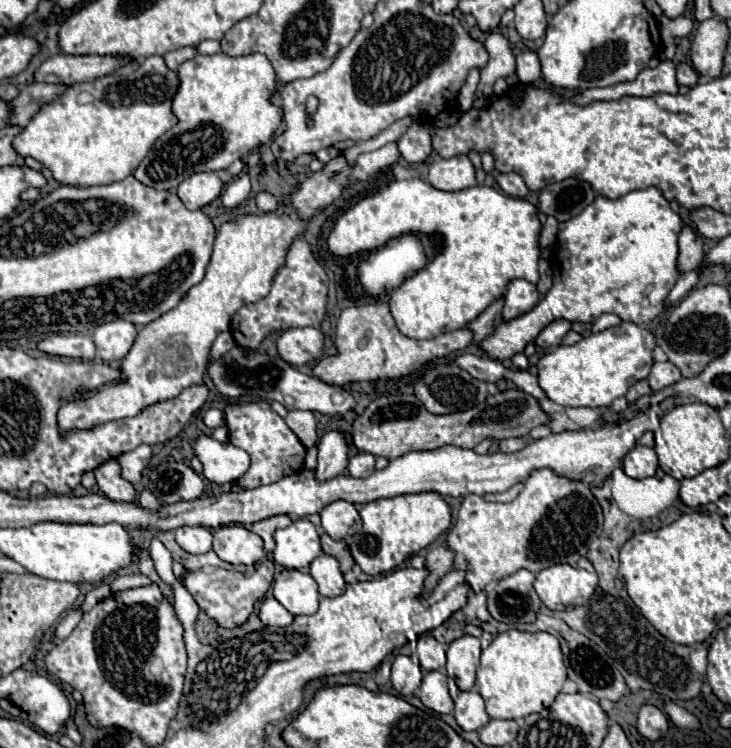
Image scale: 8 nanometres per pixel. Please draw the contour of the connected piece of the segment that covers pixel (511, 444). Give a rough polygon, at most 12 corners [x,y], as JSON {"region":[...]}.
{"region":[[526,437],[502,439],[500,453],[516,453],[528,443]]}

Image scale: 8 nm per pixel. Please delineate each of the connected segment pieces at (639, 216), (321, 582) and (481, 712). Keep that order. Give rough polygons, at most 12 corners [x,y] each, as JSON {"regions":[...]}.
{"regions":[[[656,187],[560,223],[560,277],[478,349],[512,359],[556,319],[662,313],[682,219]],[[318,555],[310,563],[310,575],[320,595],[338,597],[346,581],[338,561]],[[478,691],[460,693],[454,717],[464,731],[490,721]]]}

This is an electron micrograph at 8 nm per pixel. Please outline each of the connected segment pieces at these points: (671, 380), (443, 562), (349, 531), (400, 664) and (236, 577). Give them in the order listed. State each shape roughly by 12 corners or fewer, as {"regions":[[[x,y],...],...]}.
{"regions":[[[654,363],[648,375],[652,391],[674,385],[682,373],[672,363]],[[438,545],[426,553],[426,593],[454,569],[454,551]],[[332,501],[320,511],[322,529],[332,539],[362,527],[350,501]],[[406,655],[392,663],[392,685],[414,695],[422,681],[420,665]],[[190,571],[184,587],[222,629],[244,625],[274,581],[254,573]]]}

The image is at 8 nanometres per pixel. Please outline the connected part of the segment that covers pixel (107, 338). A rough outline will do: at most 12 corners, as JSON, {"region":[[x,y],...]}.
{"region":[[116,319],[94,329],[104,361],[120,361],[136,339],[136,327]]}

